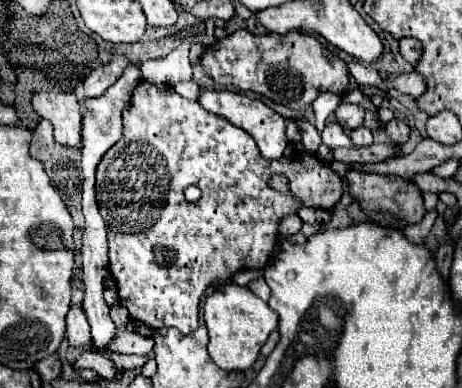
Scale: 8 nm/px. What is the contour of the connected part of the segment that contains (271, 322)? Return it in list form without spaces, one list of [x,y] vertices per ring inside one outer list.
[[[224,284],[214,290],[204,302],[204,322],[208,328],[208,354],[220,370],[250,370],[268,340],[270,332],[278,328],[278,314],[266,302],[254,296],[246,286]]]

